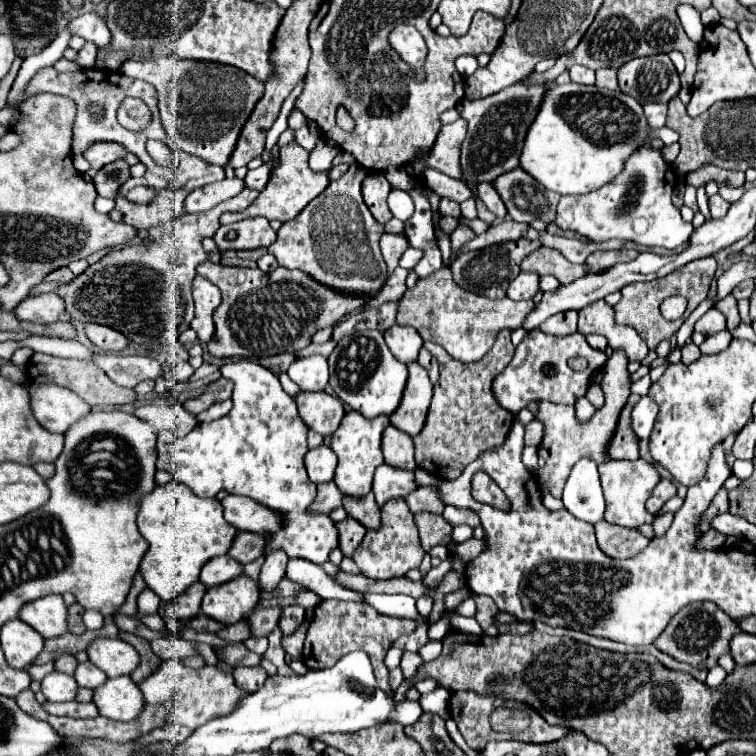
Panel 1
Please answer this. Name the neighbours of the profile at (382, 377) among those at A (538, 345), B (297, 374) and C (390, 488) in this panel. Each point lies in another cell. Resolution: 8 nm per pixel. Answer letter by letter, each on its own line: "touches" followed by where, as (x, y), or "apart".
A: apart
B: touches (328, 370)
C: apart

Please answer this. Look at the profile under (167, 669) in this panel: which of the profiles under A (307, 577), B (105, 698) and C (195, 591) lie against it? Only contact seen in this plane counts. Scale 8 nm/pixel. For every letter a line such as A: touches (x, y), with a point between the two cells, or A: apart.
A: apart
B: touches (142, 694)
C: apart

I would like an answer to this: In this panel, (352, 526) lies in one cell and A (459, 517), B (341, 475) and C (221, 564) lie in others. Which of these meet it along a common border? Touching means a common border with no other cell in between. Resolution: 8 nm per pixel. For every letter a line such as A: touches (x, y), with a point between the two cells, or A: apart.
A: apart
B: apart
C: apart

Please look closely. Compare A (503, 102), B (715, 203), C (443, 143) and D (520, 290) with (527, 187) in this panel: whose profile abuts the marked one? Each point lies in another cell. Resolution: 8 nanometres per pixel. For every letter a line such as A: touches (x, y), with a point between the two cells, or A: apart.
A: touches (505, 172)
B: apart
C: apart
D: apart

